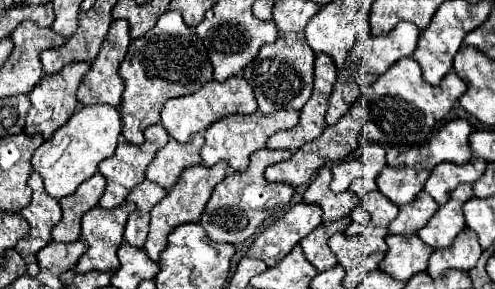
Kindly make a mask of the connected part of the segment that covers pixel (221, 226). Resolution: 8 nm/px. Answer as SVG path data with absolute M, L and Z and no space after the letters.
M260 149L252 153L250 157L250 167L246 171L228 171L226 177L214 187L210 201L206 203L206 209L202 213L200 225L206 229L208 237L212 241L222 241L222 243L244 243L250 239L256 229L274 213L284 209L294 193L294 187L288 183L270 183L264 177L264 169L268 165L274 165L278 161L290 159L292 153L288 149L276 151L276 149Z

